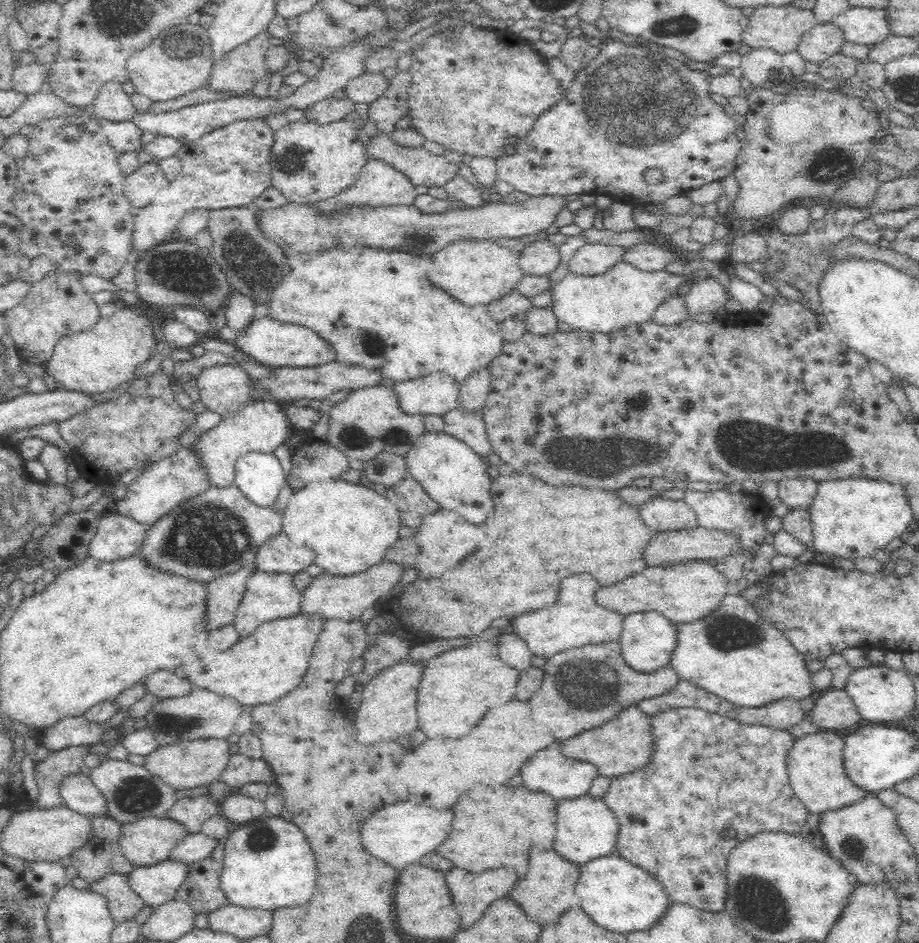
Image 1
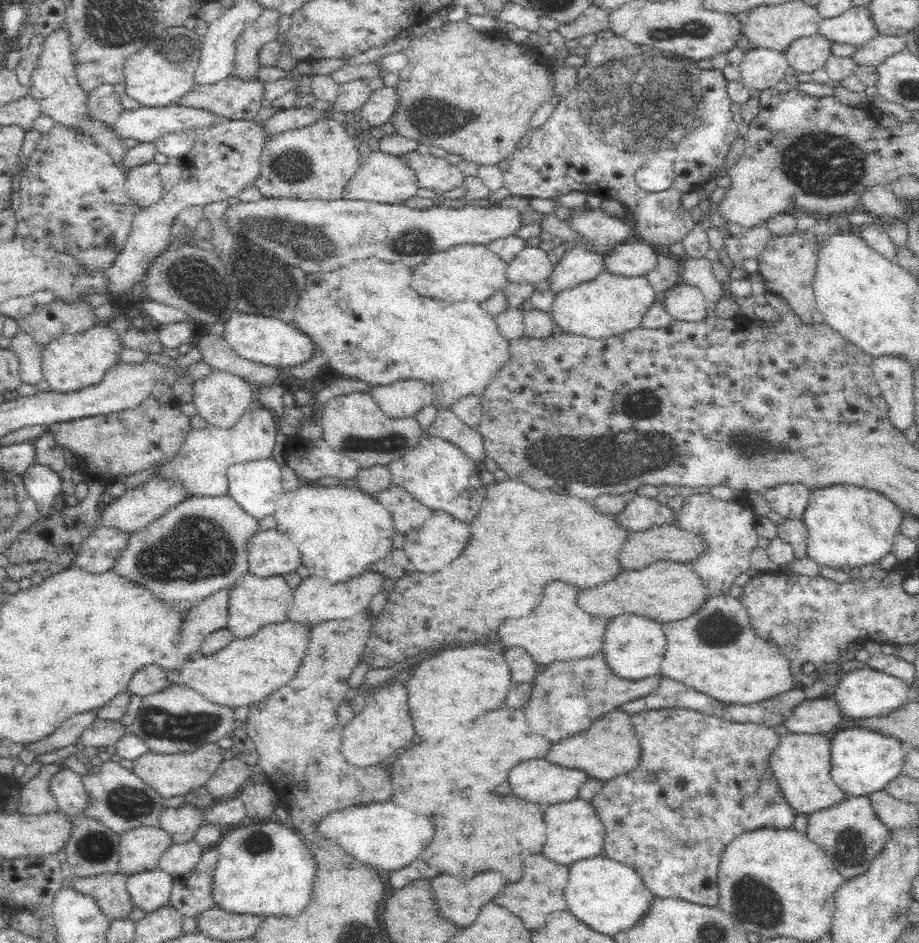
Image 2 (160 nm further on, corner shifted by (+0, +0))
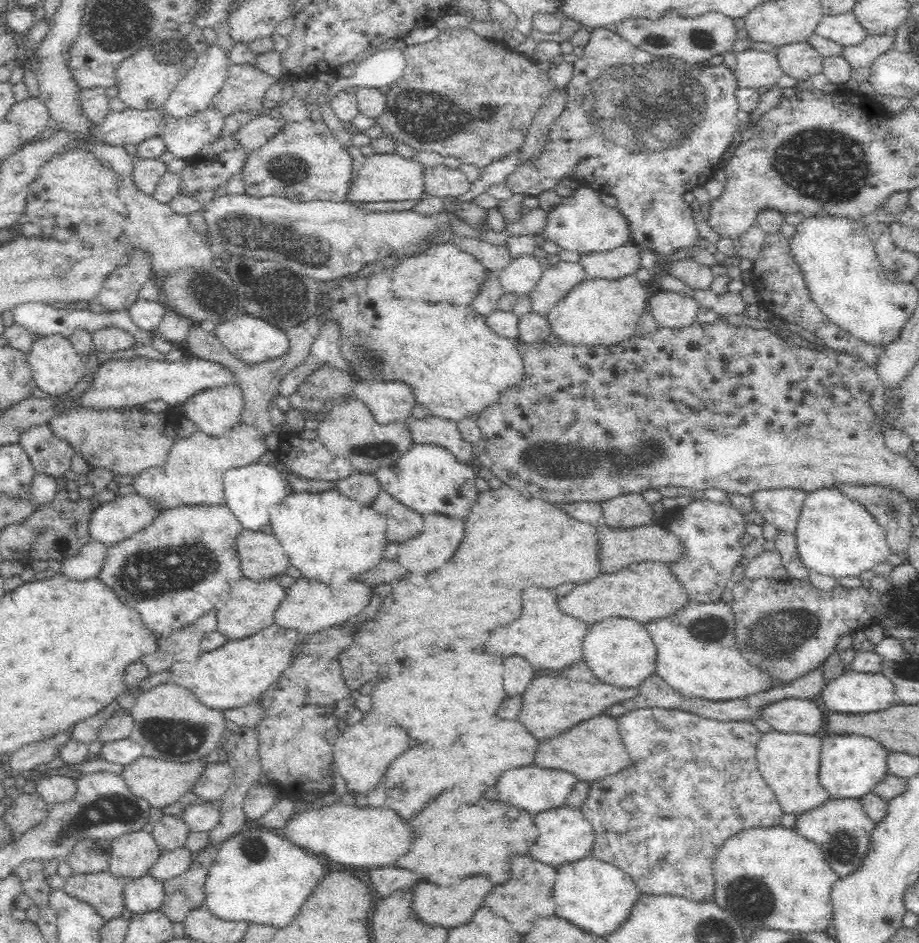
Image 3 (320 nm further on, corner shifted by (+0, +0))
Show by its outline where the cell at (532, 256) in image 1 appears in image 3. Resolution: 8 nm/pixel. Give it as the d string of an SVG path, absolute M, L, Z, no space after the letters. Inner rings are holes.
M524 253L511 259L510 263L496 275L505 293L516 293L520 296L533 290L543 270L536 254Z

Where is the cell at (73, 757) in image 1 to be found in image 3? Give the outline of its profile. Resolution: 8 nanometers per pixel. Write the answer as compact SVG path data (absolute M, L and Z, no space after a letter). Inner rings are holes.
M20 793L14 797L13 804L3 814L4 822L22 836L28 829L44 822L50 812L50 806L40 797L40 794Z

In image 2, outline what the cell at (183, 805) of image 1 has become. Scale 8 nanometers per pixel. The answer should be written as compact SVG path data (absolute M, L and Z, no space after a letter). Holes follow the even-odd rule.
M185 804L178 808L165 808L160 815L160 827L172 835L174 843L192 840L197 830L206 823L204 809L194 804Z

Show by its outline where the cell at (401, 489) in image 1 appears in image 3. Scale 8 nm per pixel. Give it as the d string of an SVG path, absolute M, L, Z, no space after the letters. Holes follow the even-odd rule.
M380 491L370 503L381 514L385 514L387 524L387 540L389 543L410 542L410 538L418 535L425 528L423 515L400 503L390 493Z

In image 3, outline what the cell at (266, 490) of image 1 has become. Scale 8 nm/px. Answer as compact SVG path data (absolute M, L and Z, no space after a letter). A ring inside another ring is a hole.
M260 460L257 463L228 468L223 479L225 503L230 506L231 512L238 517L245 530L258 531L262 526L270 524L269 508L278 504L288 493L284 489L286 485L280 472Z

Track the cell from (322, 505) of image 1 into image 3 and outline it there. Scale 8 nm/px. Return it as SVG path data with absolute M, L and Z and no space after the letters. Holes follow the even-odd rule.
M338 490L323 492L287 493L282 500L269 508L269 523L275 538L282 544L284 551L290 557L290 564L295 566L302 577L316 580L332 588L339 588L357 576L378 564L384 559L387 540L387 524L385 514L372 504L362 504L352 500Z

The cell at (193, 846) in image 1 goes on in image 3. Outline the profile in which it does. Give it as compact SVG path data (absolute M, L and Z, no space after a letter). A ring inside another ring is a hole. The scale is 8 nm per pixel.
M186 846L164 851L148 870L148 874L163 881L180 876L195 864L196 855Z

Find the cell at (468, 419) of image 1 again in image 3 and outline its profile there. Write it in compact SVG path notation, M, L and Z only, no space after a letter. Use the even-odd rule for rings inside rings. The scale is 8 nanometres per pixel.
M428 414L421 419L410 416L405 422L412 431L414 443L440 444L461 461L474 458L476 447L462 437L456 421Z

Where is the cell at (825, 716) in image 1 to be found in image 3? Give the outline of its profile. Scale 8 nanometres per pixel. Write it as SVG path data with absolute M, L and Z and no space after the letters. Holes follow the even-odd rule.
M786 698L762 710L761 724L778 732L818 734L826 725L826 712L810 699Z

